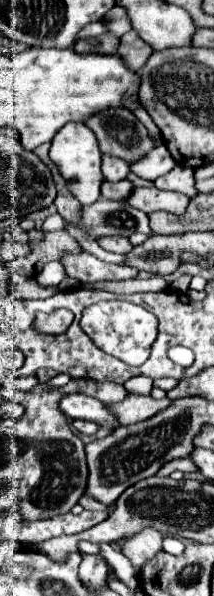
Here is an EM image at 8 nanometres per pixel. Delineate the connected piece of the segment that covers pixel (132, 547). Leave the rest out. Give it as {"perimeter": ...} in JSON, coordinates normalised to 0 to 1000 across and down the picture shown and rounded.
{"perimeter":[[[687,888],[575,914],[565,928],[603,938],[640,966],[654,965],[668,948],[752,924],[752,904],[762,901],[743,901],[734,891]]]}

